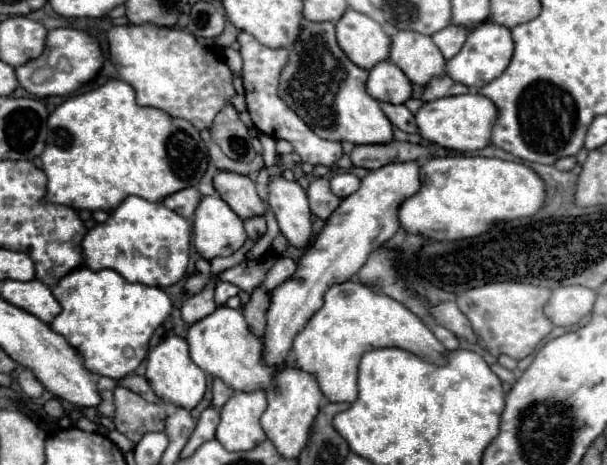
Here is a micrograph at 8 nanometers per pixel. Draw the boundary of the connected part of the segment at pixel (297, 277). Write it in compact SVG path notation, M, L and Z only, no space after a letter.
M389 163L381 169L369 171L361 179L361 187L357 193L345 197L341 205L333 211L333 215L325 221L323 229L315 237L309 249L303 251L303 255L297 261L297 271L293 277L283 281L277 289L273 289L271 305L265 313L267 327L263 335L263 363L269 367L281 367L295 335L305 327L309 317L321 309L325 289L329 289L335 283L349 281L367 261L369 253L373 249L379 249L387 239L395 235L399 229L399 221L395 215L395 209L401 205L403 199L417 193L421 187L419 177L419 165L409 163Z

